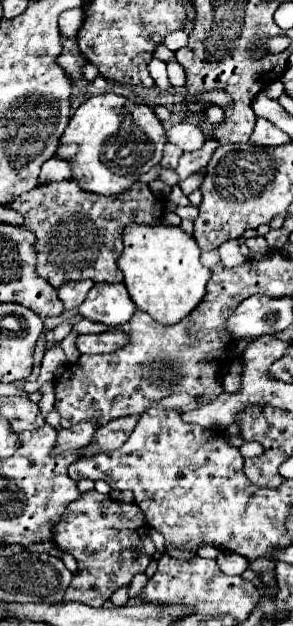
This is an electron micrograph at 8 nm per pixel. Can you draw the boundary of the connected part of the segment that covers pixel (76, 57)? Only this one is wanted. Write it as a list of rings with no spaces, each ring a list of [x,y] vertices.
[[[63,36],[61,42],[63,42],[63,54],[57,58],[57,62],[69,74],[69,78],[71,78],[75,88],[85,88],[89,82],[79,74],[81,66],[85,64],[85,58],[83,58],[83,54],[77,48],[77,40]]]

